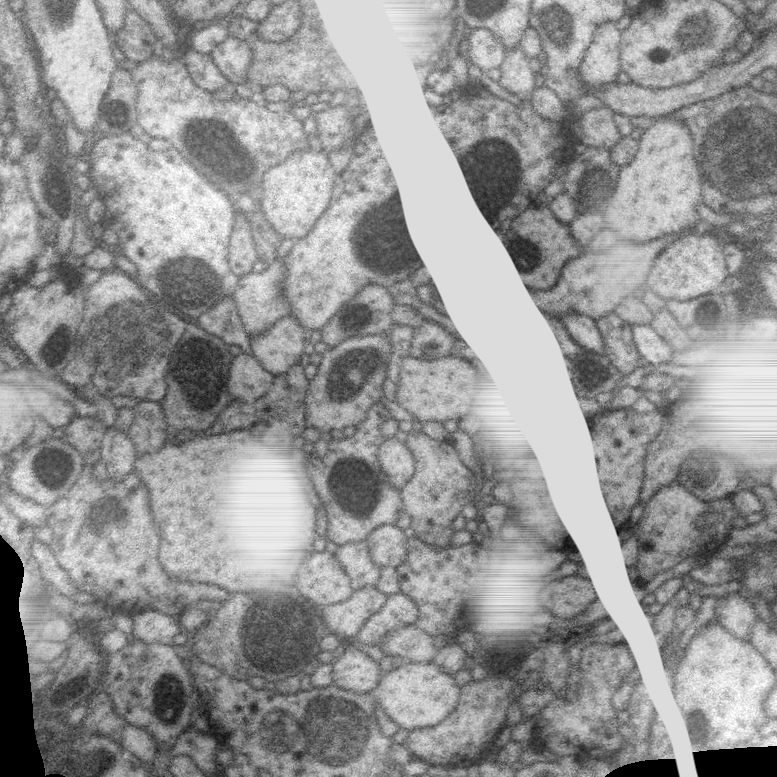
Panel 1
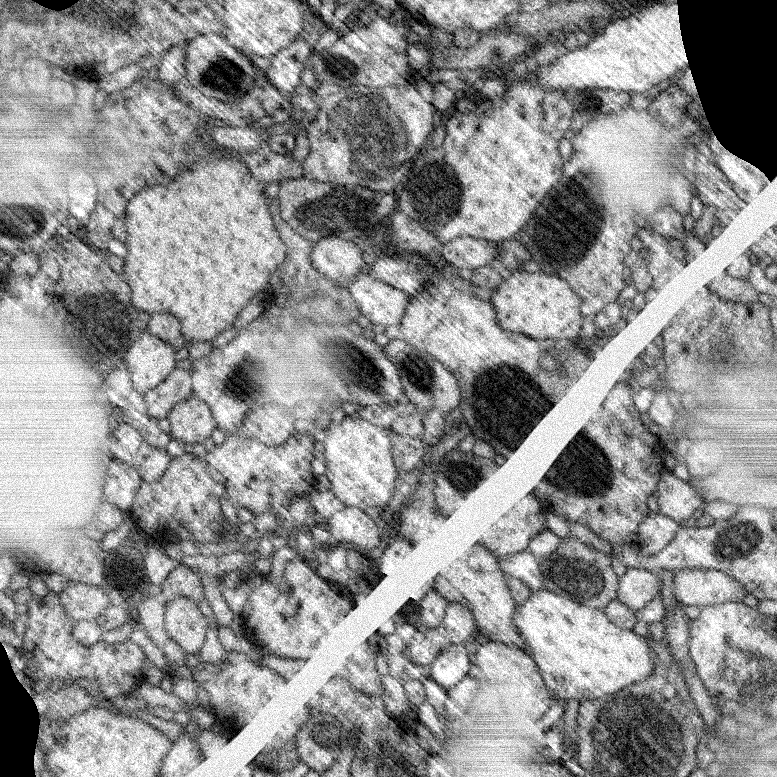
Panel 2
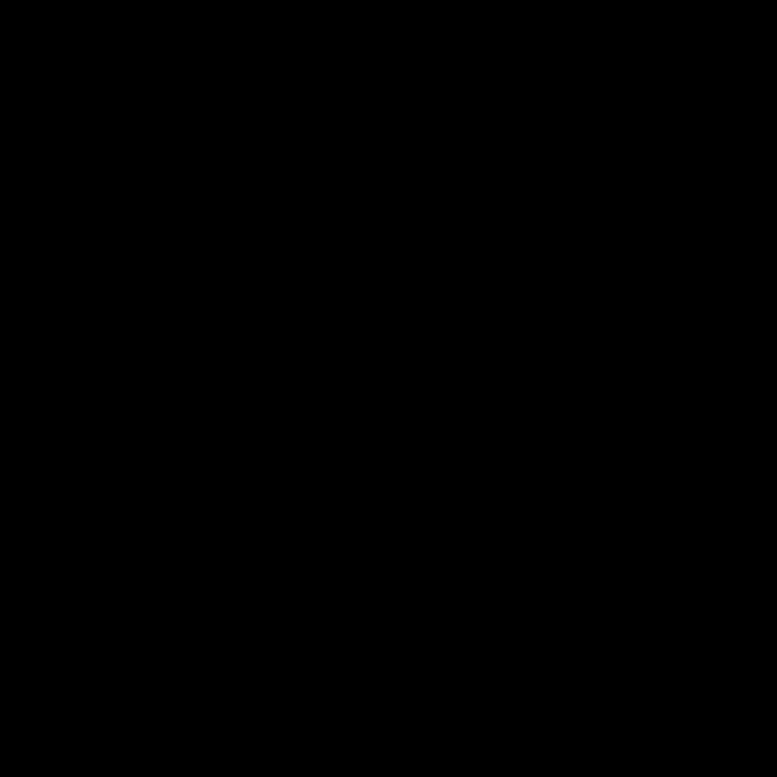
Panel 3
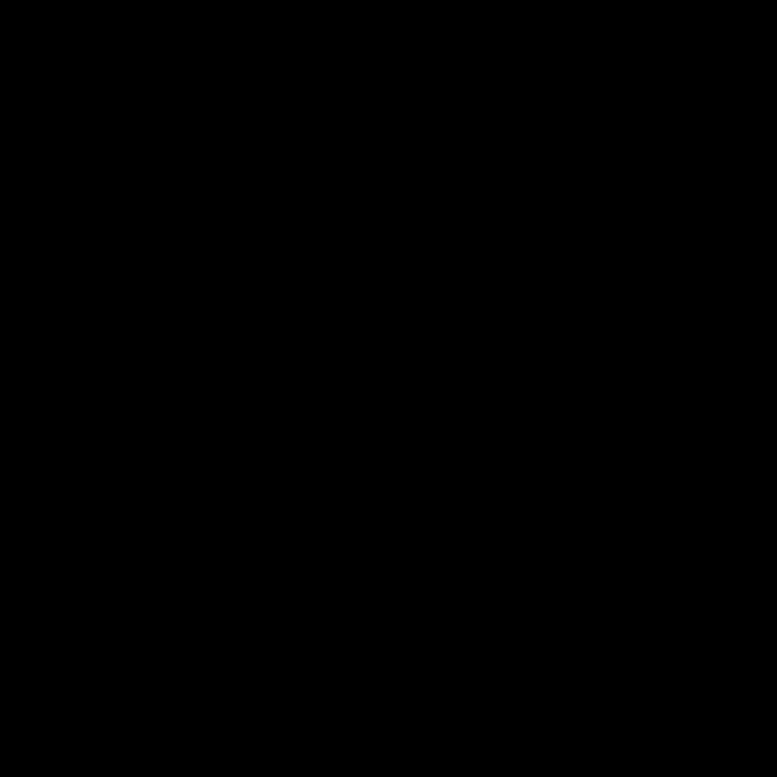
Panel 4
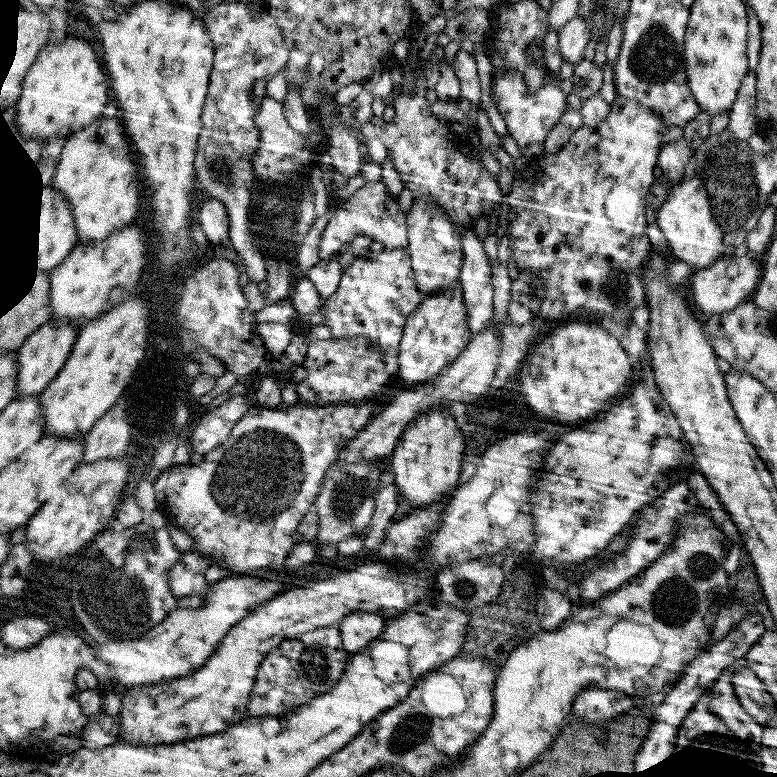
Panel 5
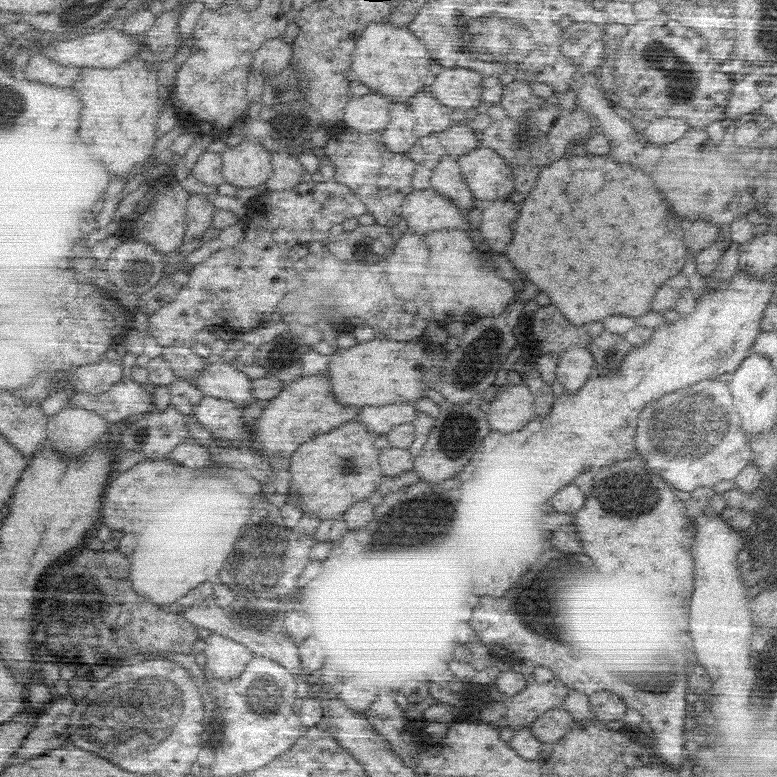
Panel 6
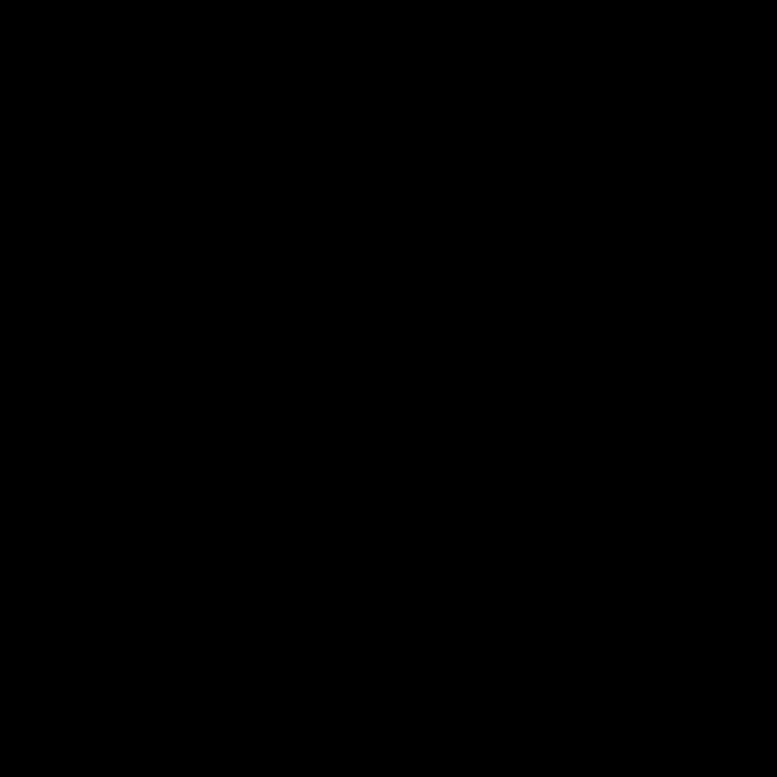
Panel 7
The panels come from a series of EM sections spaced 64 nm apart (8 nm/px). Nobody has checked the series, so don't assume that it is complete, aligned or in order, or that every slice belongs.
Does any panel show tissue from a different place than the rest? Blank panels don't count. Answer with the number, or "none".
5

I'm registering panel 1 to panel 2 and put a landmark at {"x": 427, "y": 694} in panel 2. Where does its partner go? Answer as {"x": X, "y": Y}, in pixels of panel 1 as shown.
{"x": 672, "y": 368}

